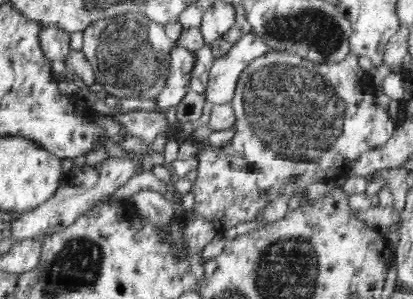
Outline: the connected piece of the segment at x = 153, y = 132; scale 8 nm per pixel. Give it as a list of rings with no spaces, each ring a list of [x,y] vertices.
[[[132,111],[116,116],[125,124],[129,134],[143,139],[147,144],[154,142],[159,135],[168,133],[170,128],[166,116],[156,112]]]

